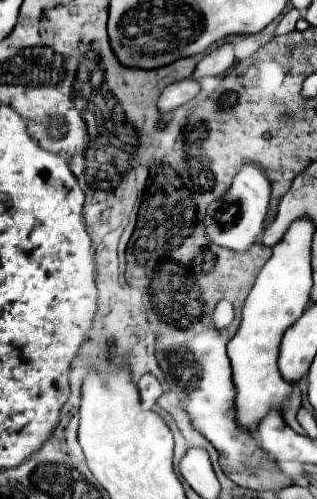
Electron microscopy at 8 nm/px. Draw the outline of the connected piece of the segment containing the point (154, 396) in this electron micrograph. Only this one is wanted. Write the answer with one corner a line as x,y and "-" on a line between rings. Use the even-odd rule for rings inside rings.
143,375
143,377
137,381
137,389
139,389
141,401
143,401
143,403
149,403
149,405
153,405
153,403
161,397
161,393
163,393
159,381
157,381
153,375

